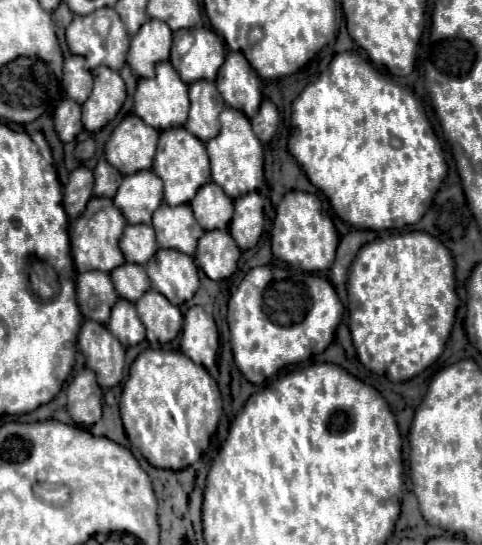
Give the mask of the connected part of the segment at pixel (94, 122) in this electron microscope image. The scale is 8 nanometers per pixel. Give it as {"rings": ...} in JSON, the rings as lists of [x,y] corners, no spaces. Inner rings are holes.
{"rings":[[[99,66],[93,70],[93,92],[83,104],[83,124],[89,132],[101,130],[111,122],[125,102],[125,82],[117,70]]]}

